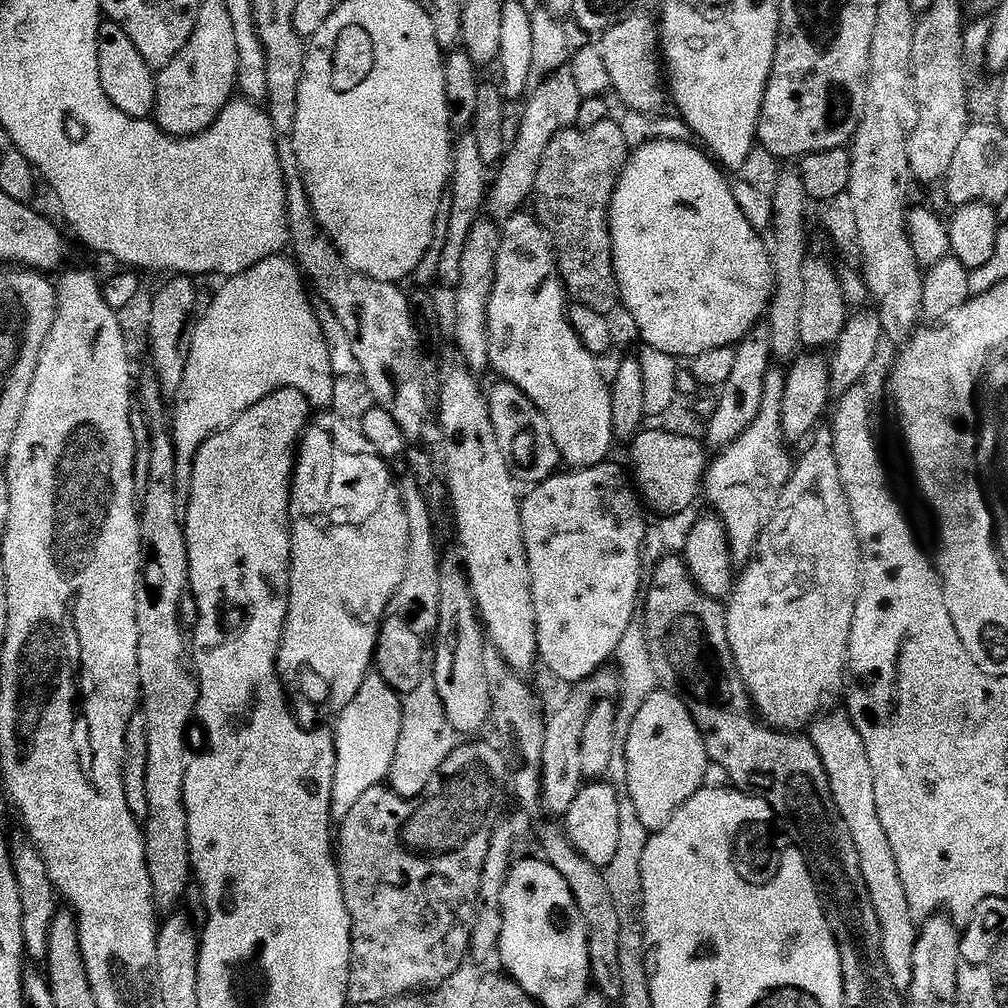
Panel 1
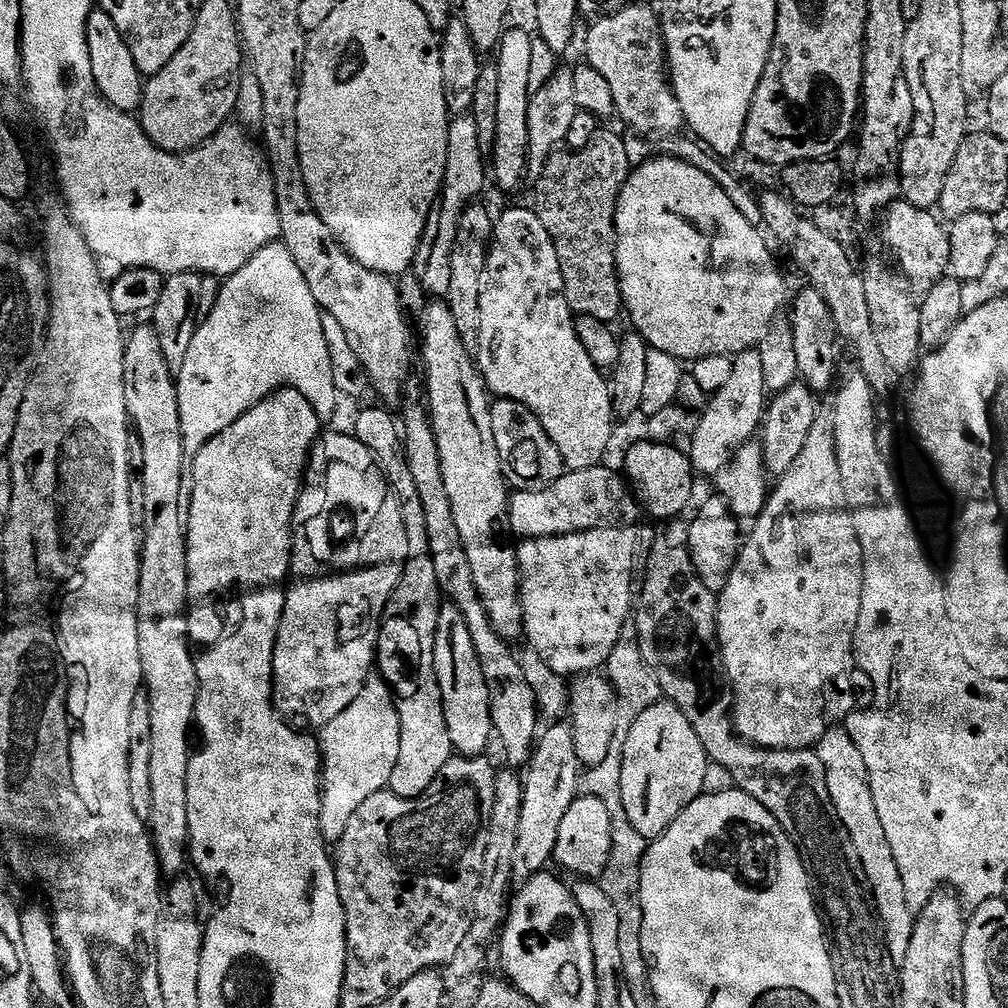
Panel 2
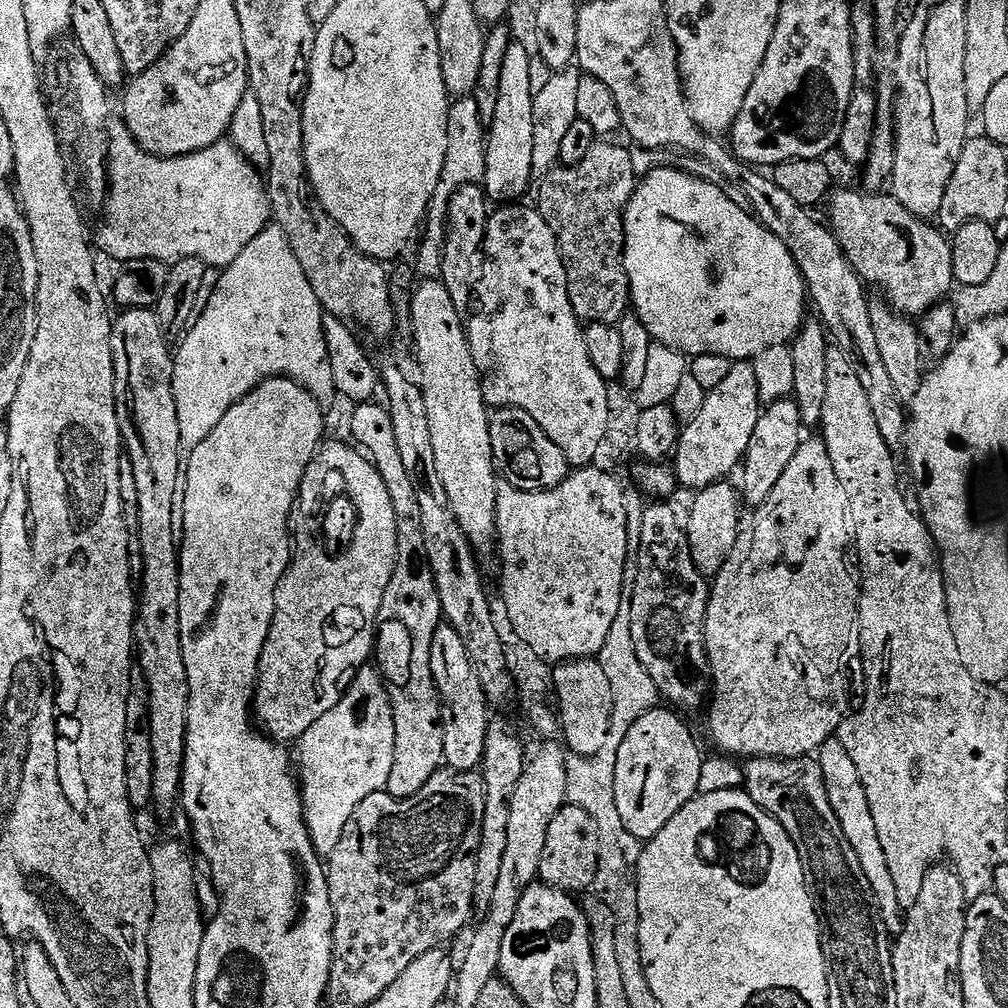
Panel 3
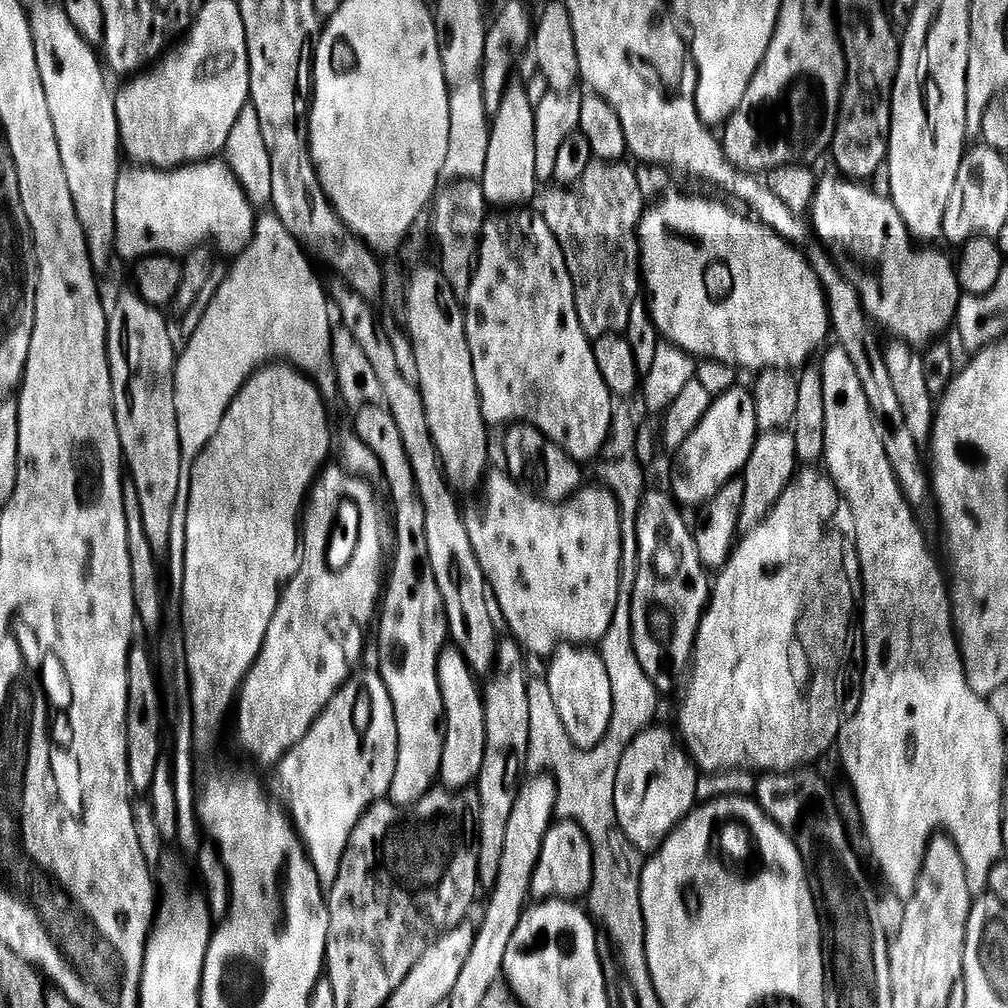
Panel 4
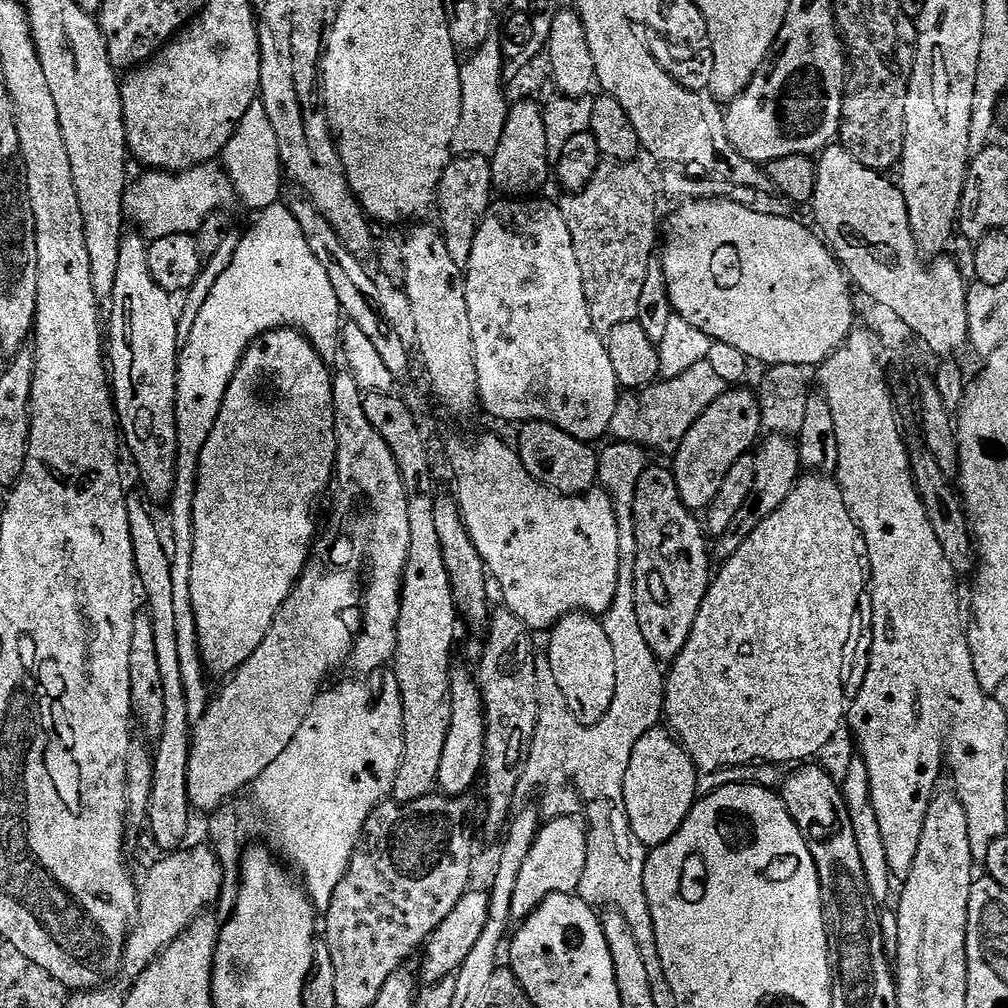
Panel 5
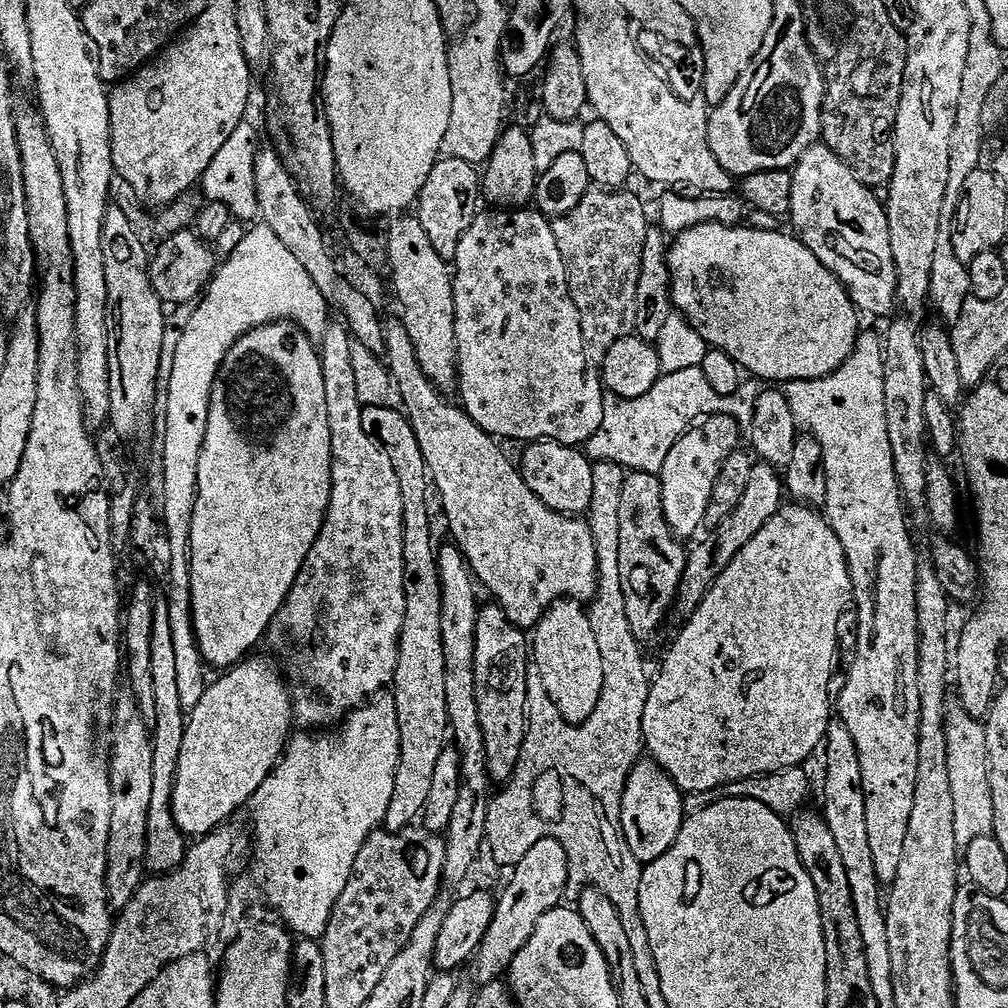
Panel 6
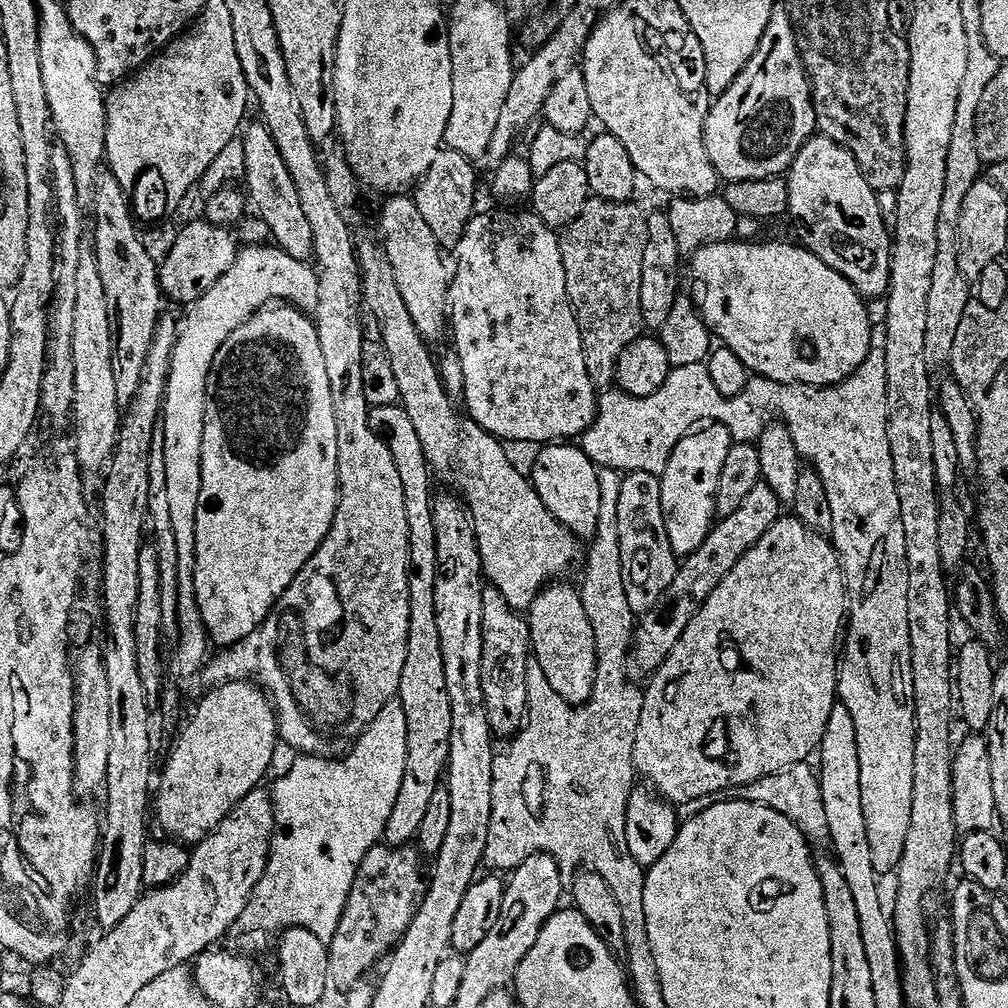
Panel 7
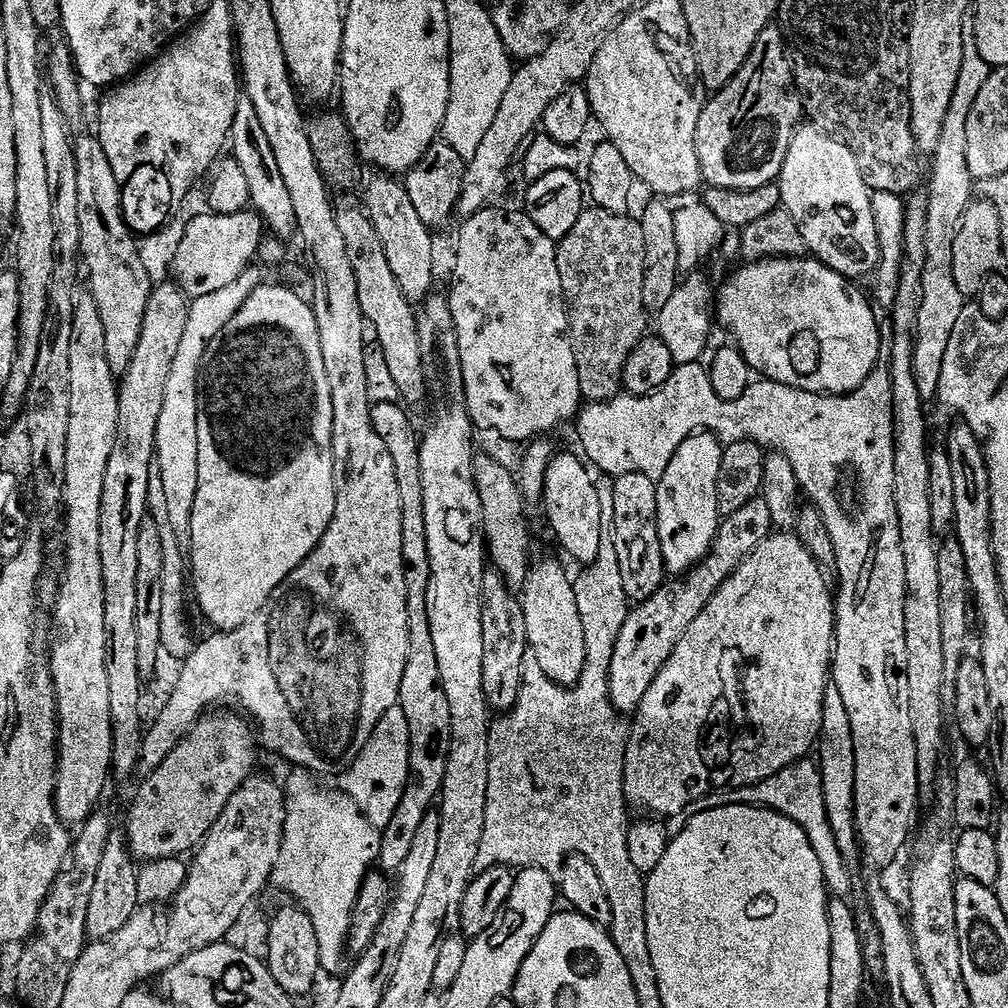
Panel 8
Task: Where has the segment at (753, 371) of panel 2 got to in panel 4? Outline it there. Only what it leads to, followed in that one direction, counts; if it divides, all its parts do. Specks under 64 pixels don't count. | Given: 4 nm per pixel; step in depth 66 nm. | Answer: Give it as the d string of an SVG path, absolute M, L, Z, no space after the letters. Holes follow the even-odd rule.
M747 387L731 388L711 401L697 428L675 453L676 473L672 476L670 492L681 505L707 504L714 494L718 494L718 490L722 490L722 486L726 486L728 480L737 479L743 473L752 447L756 445L758 429L752 393Z

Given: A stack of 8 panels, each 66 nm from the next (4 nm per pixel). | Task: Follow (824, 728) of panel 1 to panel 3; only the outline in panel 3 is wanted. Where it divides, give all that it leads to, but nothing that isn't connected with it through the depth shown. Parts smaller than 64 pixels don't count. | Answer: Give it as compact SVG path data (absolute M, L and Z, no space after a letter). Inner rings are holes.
M838 738L823 744L818 759L822 766L830 806L834 806L834 815L838 817L838 823L842 826L842 834L846 834L847 840L850 841L850 846L858 857L858 863L866 874L866 882L870 882L870 890L874 890L874 898L882 914L882 922L886 926L889 937L899 937L904 930L906 912L898 902L898 890L890 874L890 862L886 862L886 850L882 850L882 838L878 838L874 810L870 810L870 798L866 796L866 786L862 786L862 774L858 774L858 766L854 764L854 758L850 758L849 751L846 750L846 746L842 746Z

